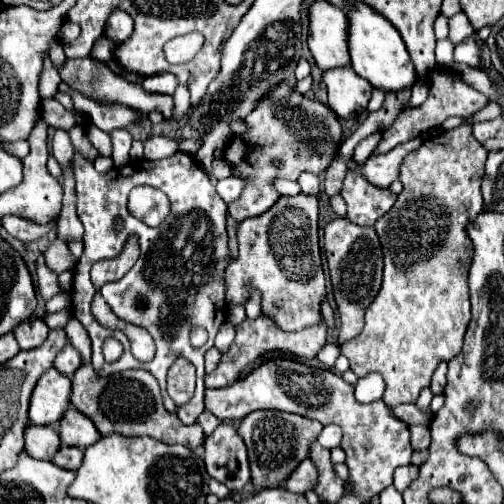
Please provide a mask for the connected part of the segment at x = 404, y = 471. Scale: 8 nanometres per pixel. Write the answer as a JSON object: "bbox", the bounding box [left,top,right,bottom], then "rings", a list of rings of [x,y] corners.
{"bbox":[395,464,419,492],"rings":[[[407,464],[407,466],[401,466],[401,468],[397,468],[397,472],[395,472],[395,488],[399,490],[399,492],[403,492],[415,478],[417,478],[417,474],[419,474],[419,468],[417,466],[413,466],[413,464]]]}

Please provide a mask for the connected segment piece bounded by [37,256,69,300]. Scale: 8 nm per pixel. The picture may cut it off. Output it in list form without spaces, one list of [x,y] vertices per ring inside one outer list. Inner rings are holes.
[[[43,256],[37,260],[37,276],[39,276],[37,288],[39,288],[39,294],[41,294],[45,300],[49,300],[49,298],[53,298],[53,296],[57,296],[57,294],[69,294],[69,292],[65,292],[65,290],[61,290],[57,276],[45,268]]]

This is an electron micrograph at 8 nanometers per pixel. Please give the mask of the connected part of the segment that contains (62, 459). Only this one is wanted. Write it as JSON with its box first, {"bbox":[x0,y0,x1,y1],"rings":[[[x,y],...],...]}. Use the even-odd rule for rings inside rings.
{"bbox":[53,446,83,470],"rings":[[[63,446],[57,450],[57,456],[53,456],[53,464],[61,466],[61,468],[67,468],[67,470],[77,470],[81,466],[81,460],[83,460],[83,450],[81,448],[73,448],[73,446]]]}

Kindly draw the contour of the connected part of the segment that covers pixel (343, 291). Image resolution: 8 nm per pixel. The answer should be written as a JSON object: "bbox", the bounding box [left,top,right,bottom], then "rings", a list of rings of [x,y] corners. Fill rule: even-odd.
{"bbox":[323,218,383,344],"rings":[[[347,218],[331,220],[325,226],[323,246],[329,262],[333,294],[339,312],[339,344],[355,338],[363,330],[363,314],[375,300],[383,278],[383,252],[373,228],[357,226]]]}

